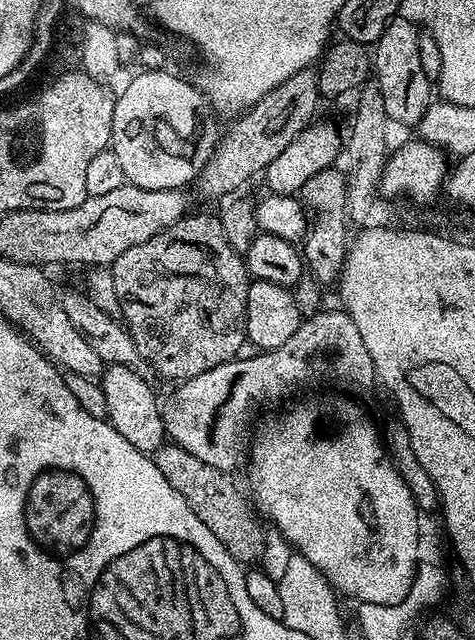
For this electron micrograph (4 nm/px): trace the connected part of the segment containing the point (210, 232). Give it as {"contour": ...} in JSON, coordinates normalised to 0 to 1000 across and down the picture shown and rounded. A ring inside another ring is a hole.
{"contour":[[[398,333],[366,345],[366,352],[341,358],[341,364],[282,383],[282,389],[265,389],[265,395],[232,416],[248,477],[257,477],[257,503],[282,539],[291,539],[291,552],[299,552],[331,588],[385,595],[434,583],[434,577],[451,577],[451,570],[482,567],[507,553],[505,541],[518,536],[514,491],[526,441],[522,414],[507,394],[484,383],[453,334]]]}

